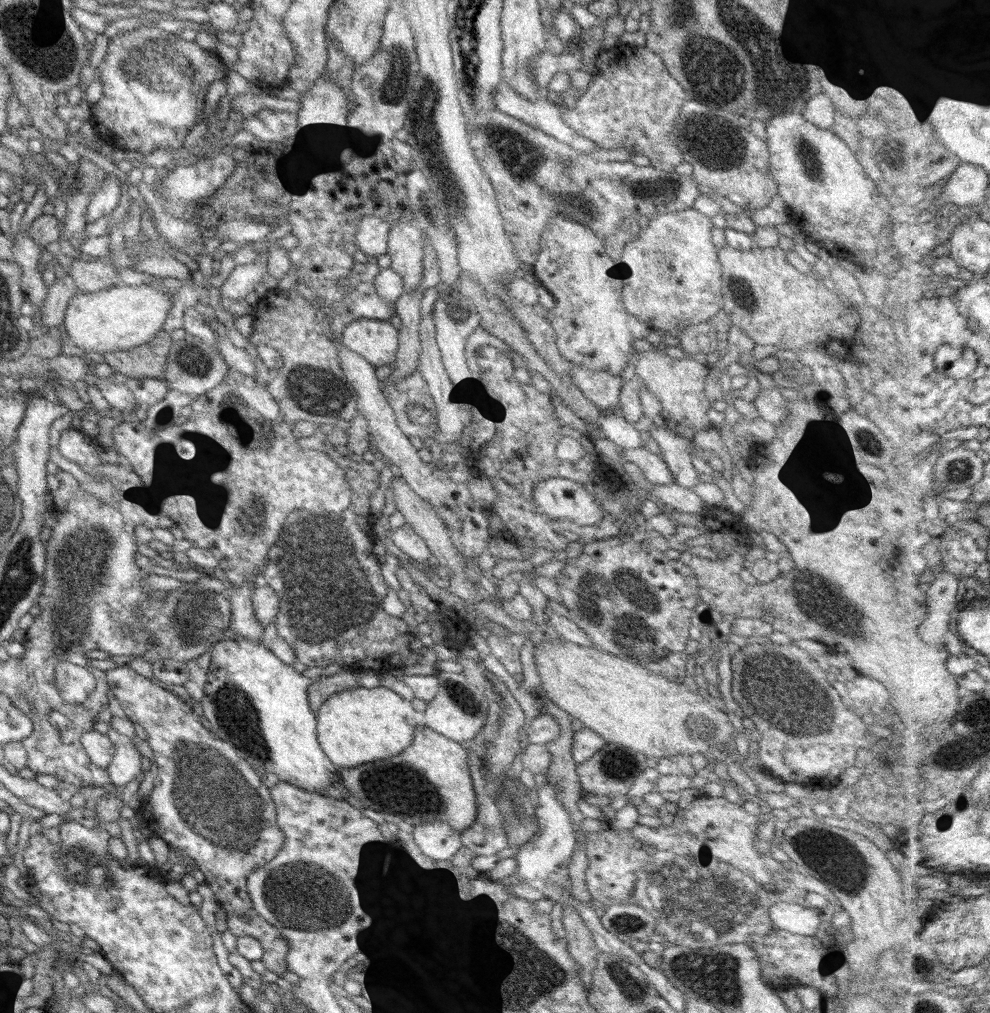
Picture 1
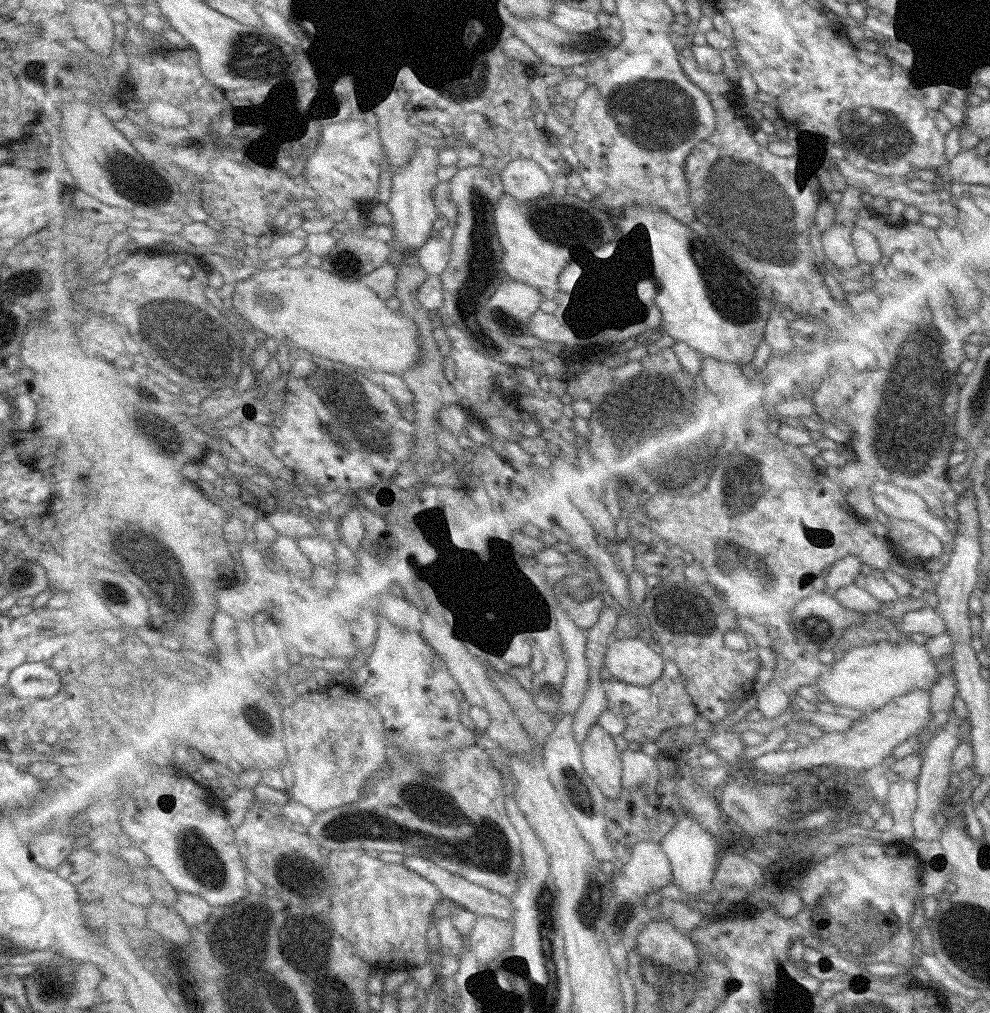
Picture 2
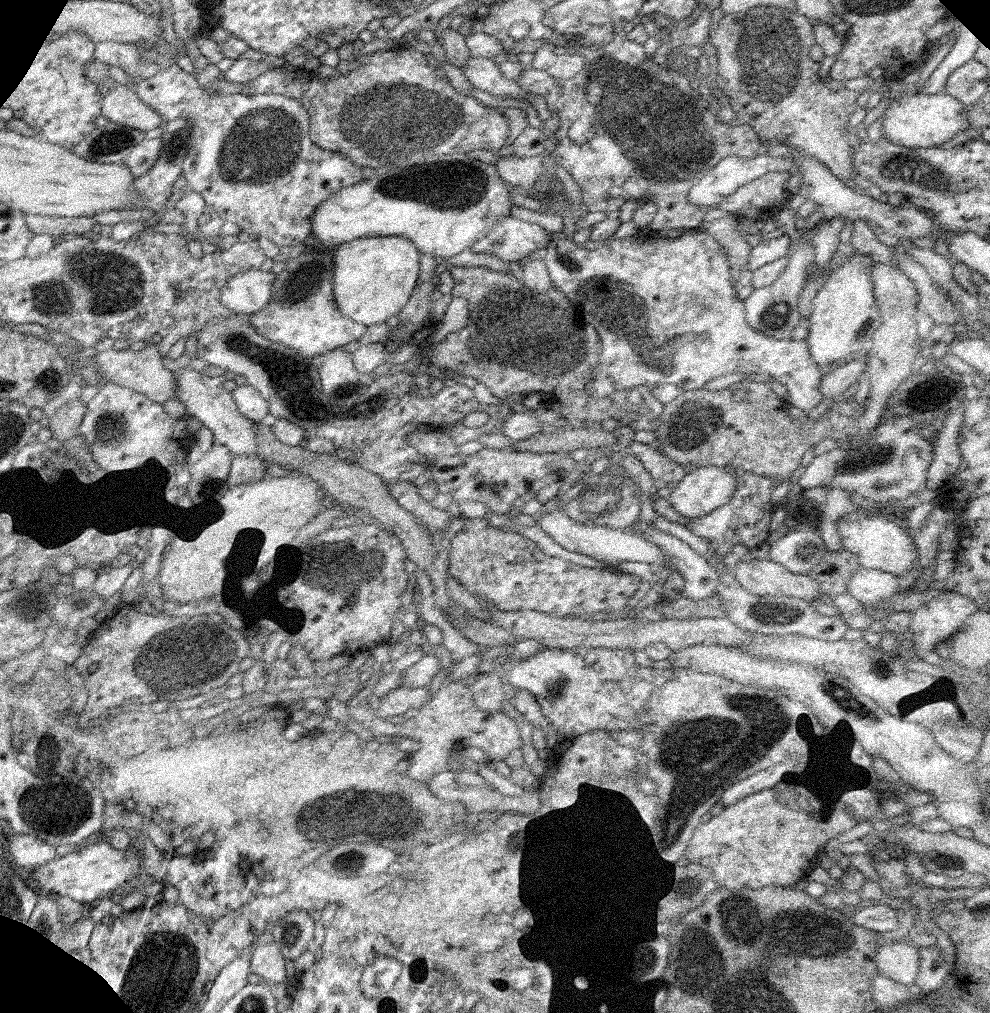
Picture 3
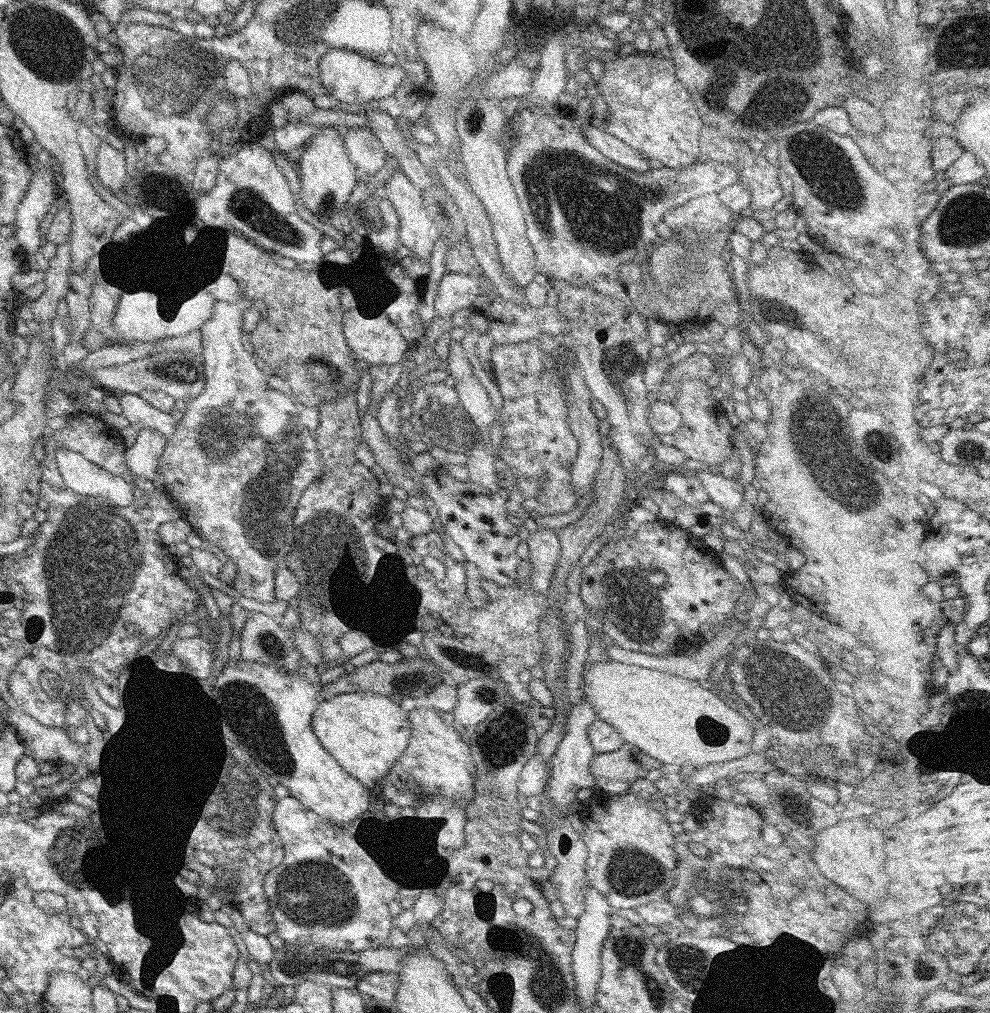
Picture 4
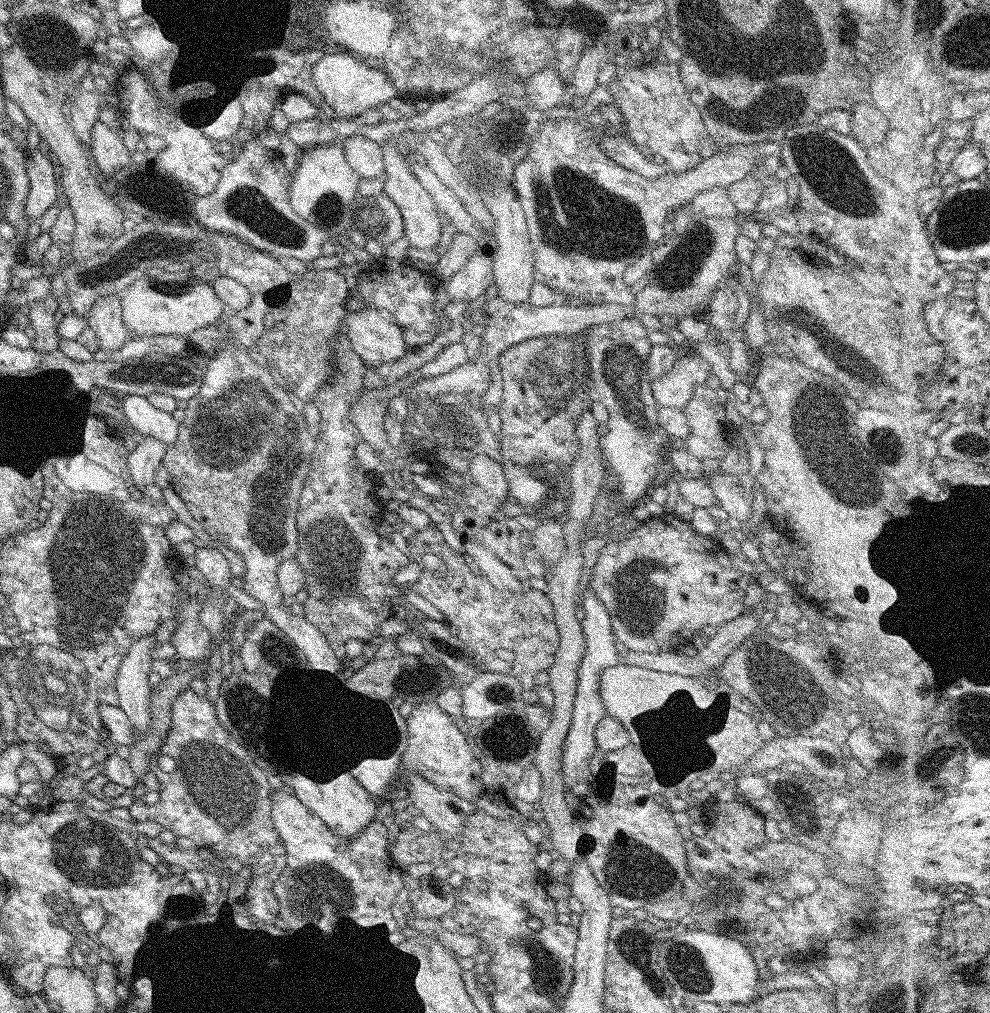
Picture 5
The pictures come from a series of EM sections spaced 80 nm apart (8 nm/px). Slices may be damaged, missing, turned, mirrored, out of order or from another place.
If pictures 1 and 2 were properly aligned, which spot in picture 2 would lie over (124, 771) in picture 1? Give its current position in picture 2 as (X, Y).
(844, 229)

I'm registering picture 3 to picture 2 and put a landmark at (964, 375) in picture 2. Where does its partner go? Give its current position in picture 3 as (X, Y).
(651, 56)

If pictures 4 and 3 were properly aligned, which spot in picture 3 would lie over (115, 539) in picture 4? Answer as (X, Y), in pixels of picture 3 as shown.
(667, 166)

